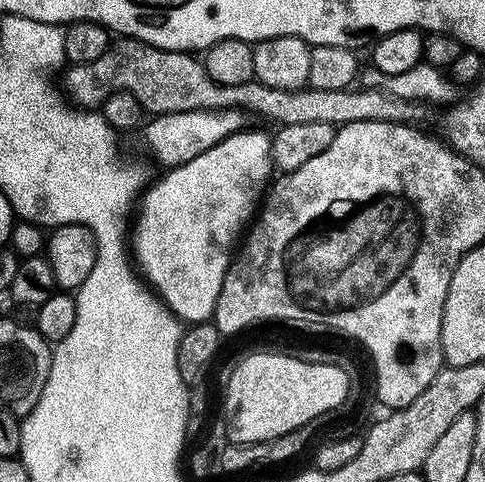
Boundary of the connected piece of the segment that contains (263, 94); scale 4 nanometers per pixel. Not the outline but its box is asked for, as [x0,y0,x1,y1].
[63,36,431,127]

